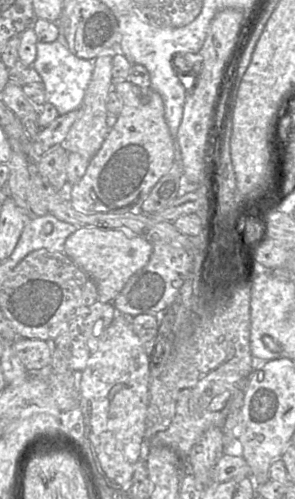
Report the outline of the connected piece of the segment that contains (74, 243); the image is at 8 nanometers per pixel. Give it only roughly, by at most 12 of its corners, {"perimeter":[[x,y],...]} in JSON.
{"perimeter":[[79,227],[64,254],[113,302],[153,245],[126,227]]}

